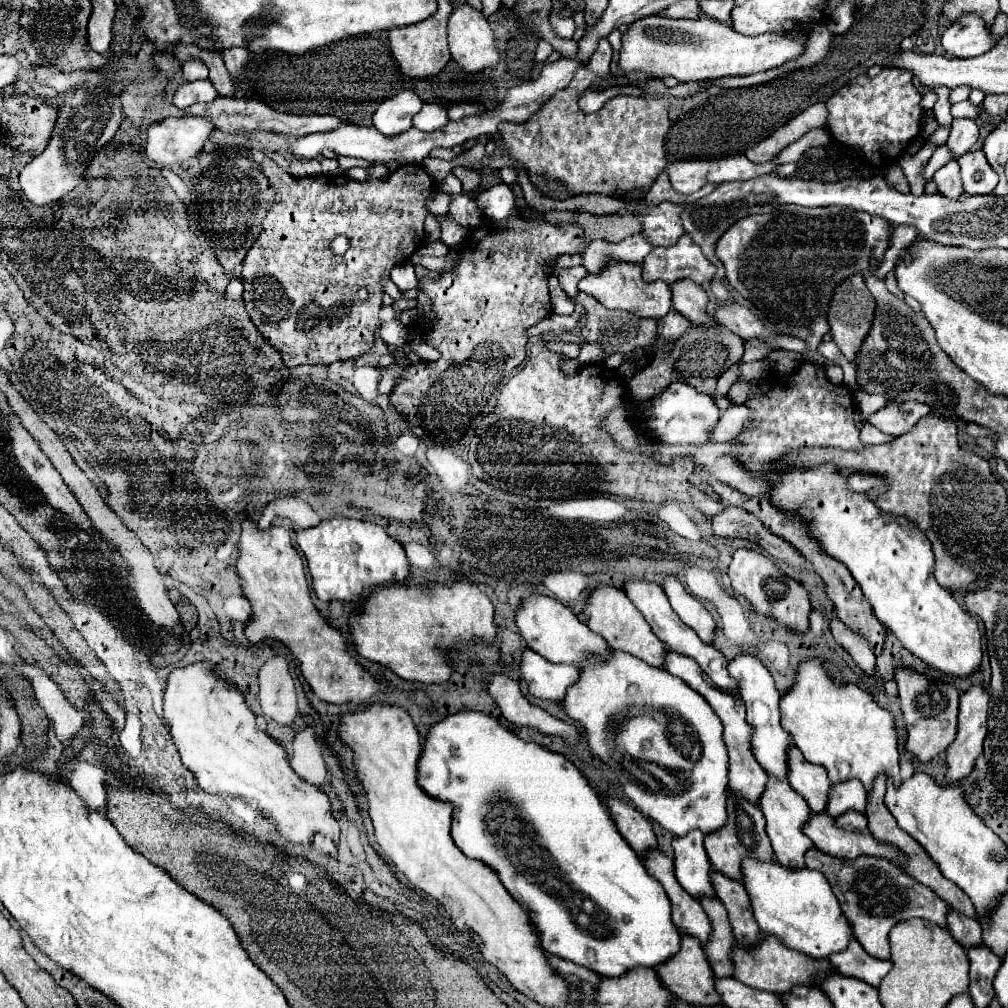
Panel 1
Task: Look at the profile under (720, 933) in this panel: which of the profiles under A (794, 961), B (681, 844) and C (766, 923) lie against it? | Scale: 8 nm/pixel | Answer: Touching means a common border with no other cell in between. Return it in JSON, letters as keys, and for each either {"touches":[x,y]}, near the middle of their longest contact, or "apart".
{"A":{"touches":[730,959]},"B":{"touches":[706,895]},"C":"apart"}

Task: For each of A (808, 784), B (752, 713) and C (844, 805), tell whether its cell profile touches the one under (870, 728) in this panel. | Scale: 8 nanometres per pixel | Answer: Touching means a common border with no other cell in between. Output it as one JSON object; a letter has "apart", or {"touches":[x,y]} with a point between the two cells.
{"A":{"touches":[811,762]},"B":{"touches":[780,720]},"C":{"touches":[853,778]}}

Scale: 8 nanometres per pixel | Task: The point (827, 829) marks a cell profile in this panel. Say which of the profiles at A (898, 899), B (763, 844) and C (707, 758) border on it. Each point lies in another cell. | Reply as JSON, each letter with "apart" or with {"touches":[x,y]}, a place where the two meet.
{"A":{"touches":[856,857]},"B":"apart","C":"apart"}

